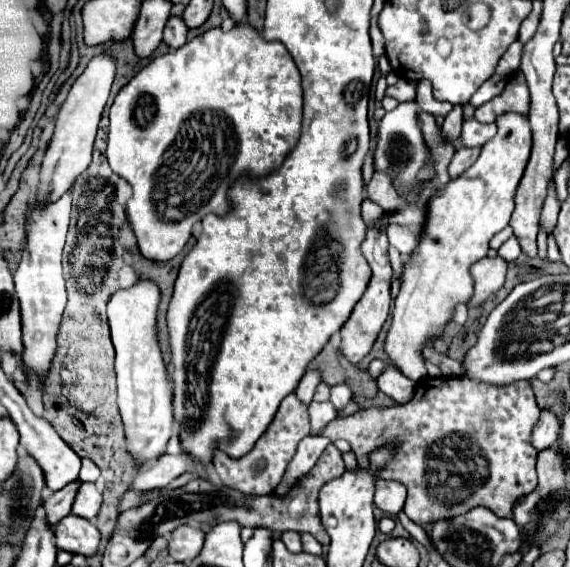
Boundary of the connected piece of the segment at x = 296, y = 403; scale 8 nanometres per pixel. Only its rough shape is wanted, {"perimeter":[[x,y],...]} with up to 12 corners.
{"perimeter":[[283,398],[241,458],[213,452],[221,482],[269,494],[311,432],[307,404]]}

